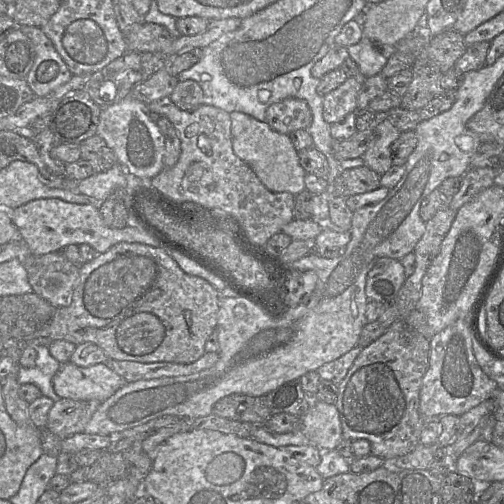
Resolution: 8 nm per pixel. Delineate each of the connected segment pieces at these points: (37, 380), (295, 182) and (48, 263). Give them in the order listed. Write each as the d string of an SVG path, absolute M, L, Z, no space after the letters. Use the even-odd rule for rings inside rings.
M38 345L34 348L37 351L35 365L29 368L18 366L18 383L35 384L43 395L57 402L61 397L54 391L52 379L62 364L50 354L47 346Z
M233 111L229 114L233 151L253 169L266 188L272 192L289 192L293 195L306 189L306 171L288 135L275 131L266 121L258 121L246 113Z
M61 251L43 255L26 253L23 263L34 293L54 308L69 305L79 278L80 264L69 261Z

